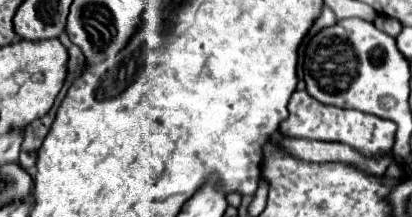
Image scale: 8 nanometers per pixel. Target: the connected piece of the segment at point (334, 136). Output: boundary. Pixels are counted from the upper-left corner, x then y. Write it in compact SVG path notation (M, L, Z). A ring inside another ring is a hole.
M306 90L294 92L288 102L288 118L280 122L278 132L284 138L308 138L308 140L322 140L322 142L340 142L348 144L358 150L366 158L382 158L384 154L392 152L394 138L396 138L396 124L384 118L376 118L372 114L364 114L360 110L346 110L336 106L326 106L314 100Z

